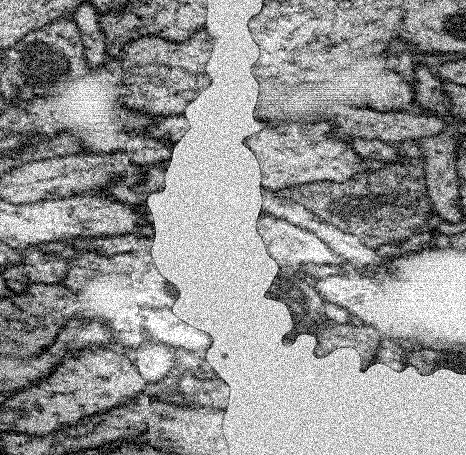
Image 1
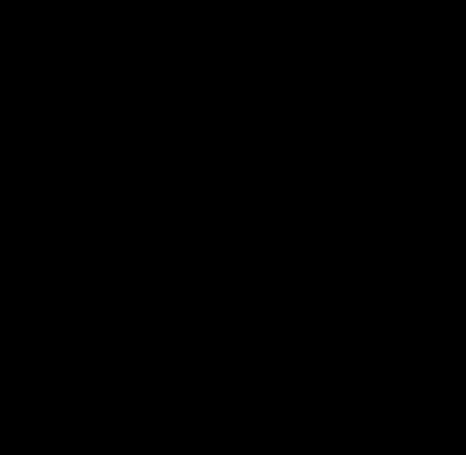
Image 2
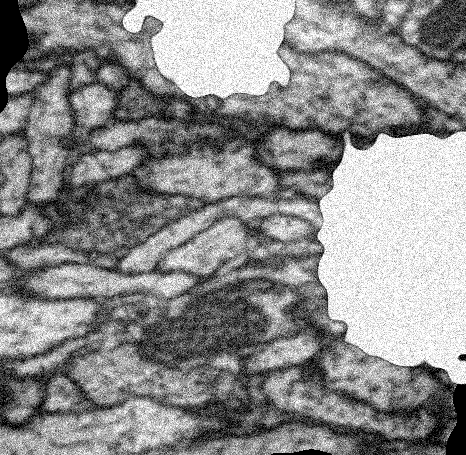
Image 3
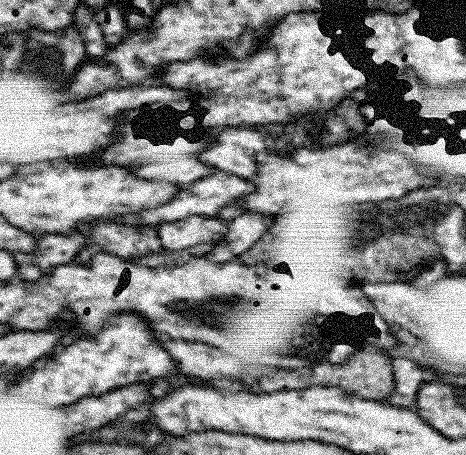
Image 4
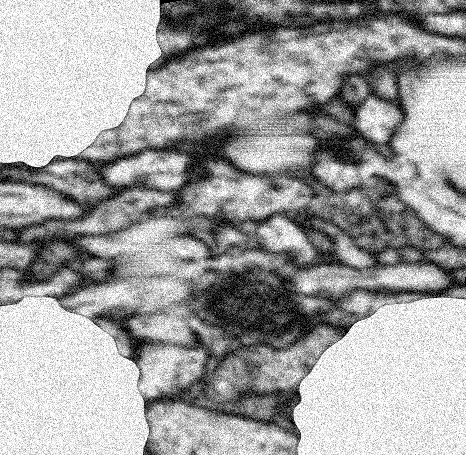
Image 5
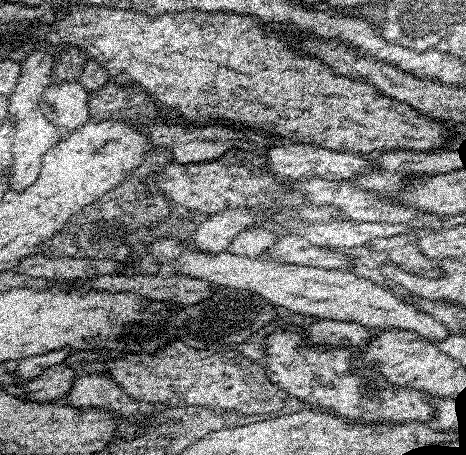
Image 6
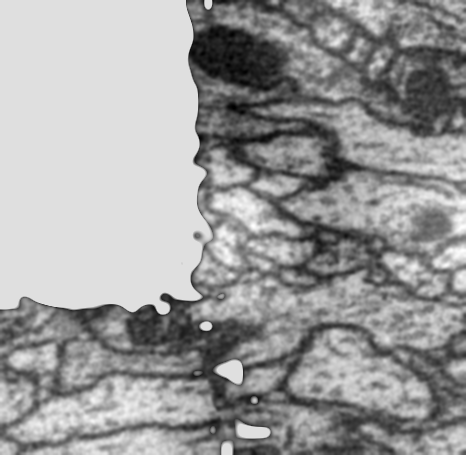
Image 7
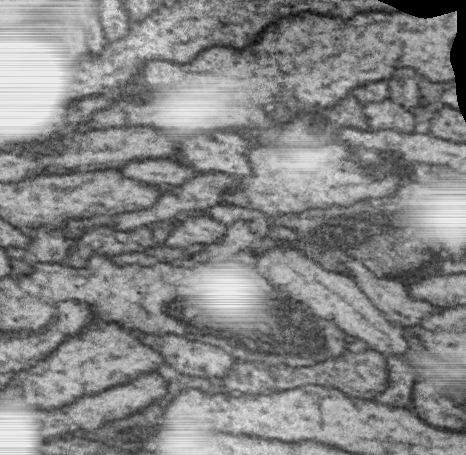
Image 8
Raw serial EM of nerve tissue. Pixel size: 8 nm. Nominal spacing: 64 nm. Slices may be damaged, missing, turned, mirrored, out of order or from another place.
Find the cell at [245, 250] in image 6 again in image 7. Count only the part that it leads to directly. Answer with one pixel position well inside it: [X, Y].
[291, 253]

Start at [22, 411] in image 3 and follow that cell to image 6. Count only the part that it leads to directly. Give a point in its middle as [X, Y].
[56, 381]

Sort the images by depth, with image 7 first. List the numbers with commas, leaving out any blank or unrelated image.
7, 4, 8, 1, 3, 5, 6

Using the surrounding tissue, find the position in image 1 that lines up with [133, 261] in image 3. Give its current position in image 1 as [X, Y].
[350, 246]

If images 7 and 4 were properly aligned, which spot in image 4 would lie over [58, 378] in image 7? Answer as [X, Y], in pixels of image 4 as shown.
[402, 394]

